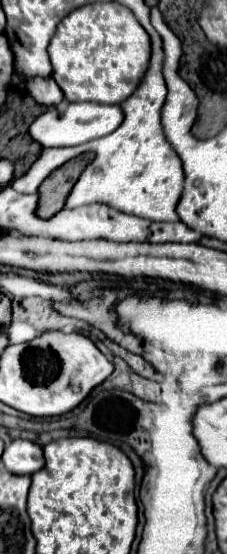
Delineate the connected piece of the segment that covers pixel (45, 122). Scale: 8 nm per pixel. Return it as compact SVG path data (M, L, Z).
M62 100L54 110L40 114L32 126L30 136L44 148L62 148L62 146L78 146L84 142L90 142L94 138L106 136L114 132L124 120L124 112L120 106L110 104L98 104L98 102L68 102Z

